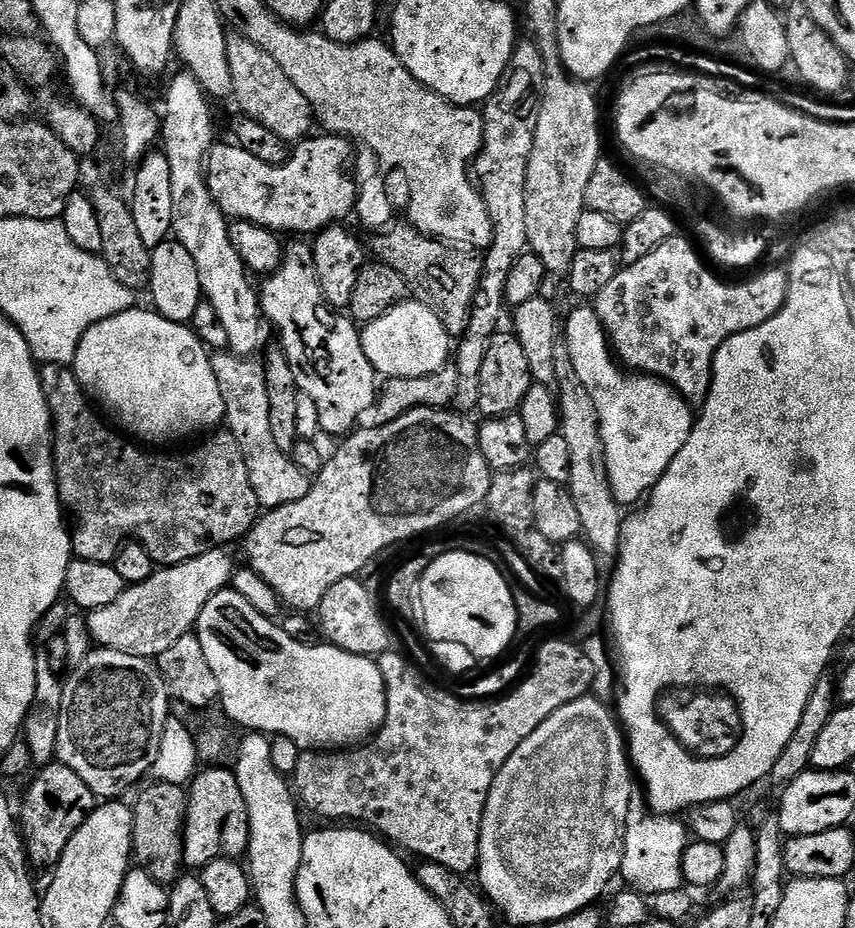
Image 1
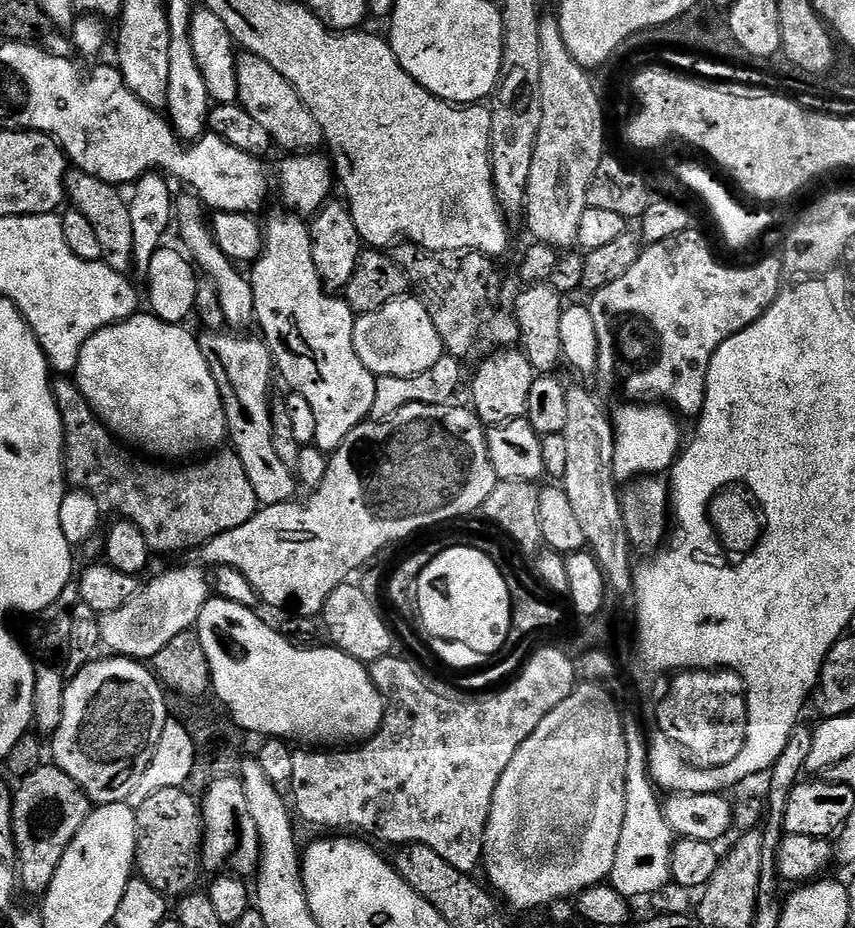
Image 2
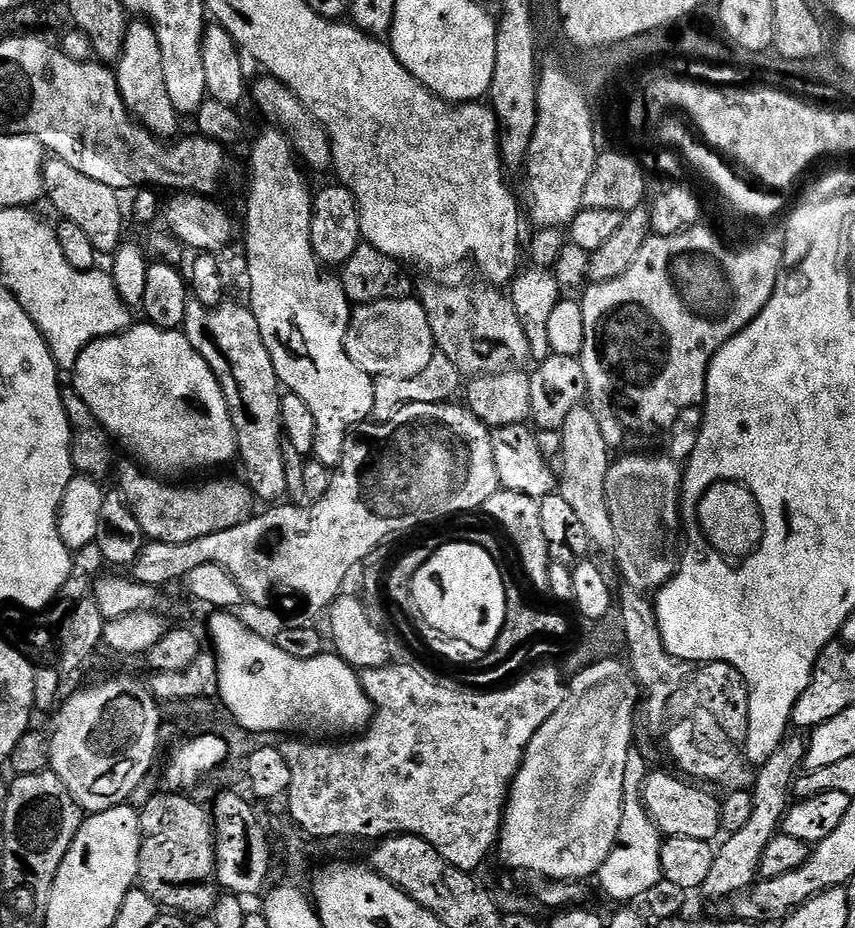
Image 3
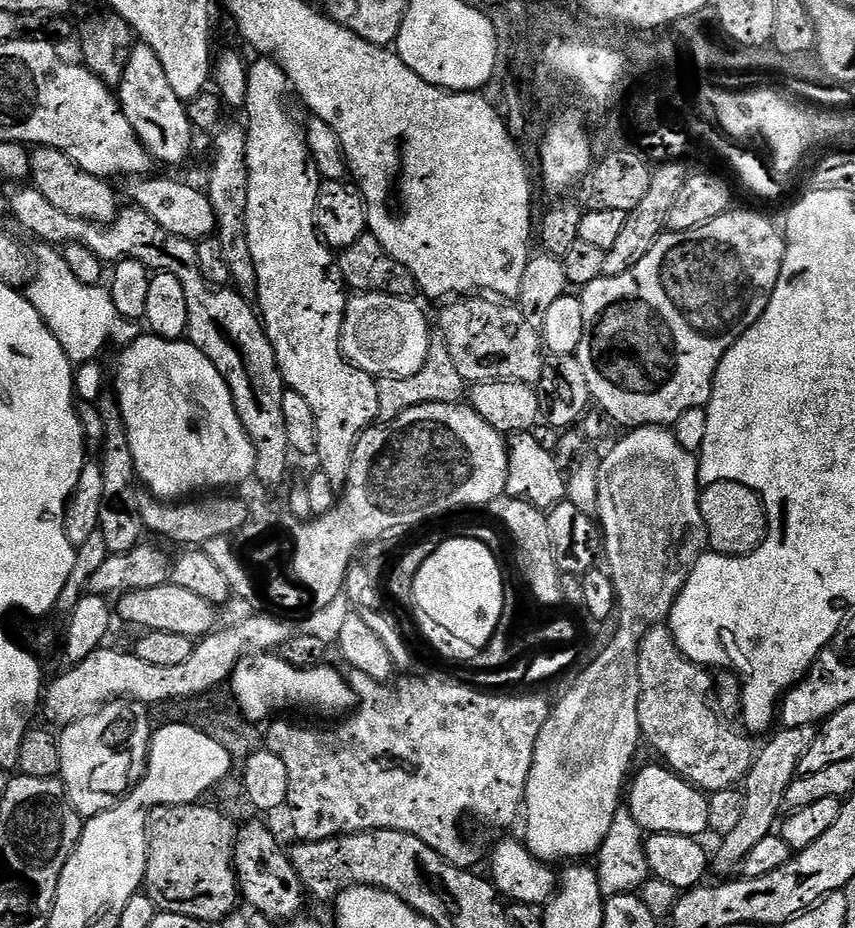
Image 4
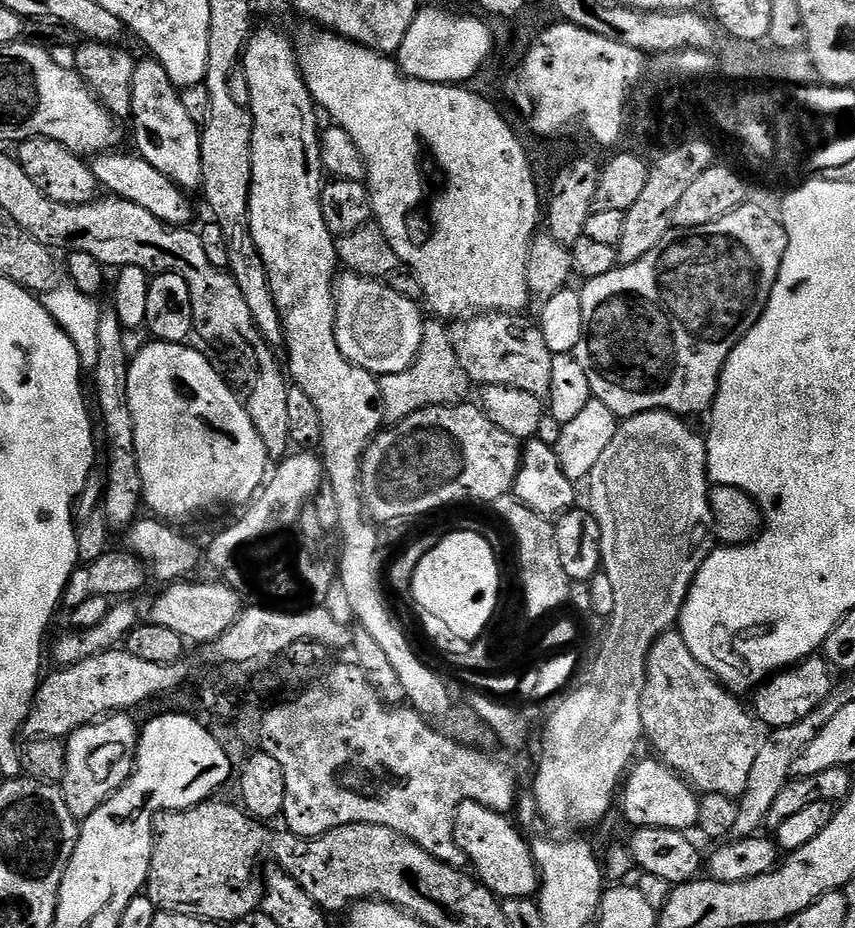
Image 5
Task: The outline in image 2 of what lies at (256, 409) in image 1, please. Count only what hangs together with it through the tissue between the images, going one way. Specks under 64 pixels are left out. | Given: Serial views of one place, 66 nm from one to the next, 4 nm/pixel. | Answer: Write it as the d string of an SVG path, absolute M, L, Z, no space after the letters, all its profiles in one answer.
M208 330L199 337L200 349L202 354L206 358L206 362L210 366L210 374L214 374L214 382L218 382L218 390L220 391L220 397L224 403L224 413L226 414L226 422L228 423L228 440L230 441L231 451L238 454L238 458L242 462L243 468L246 470L246 478L250 478L250 487L254 490L256 495L257 505L267 506L269 504L286 504L293 499L292 496L298 489L298 481L296 479L296 473L291 468L282 463L278 459L278 453L274 451L274 430L272 429L272 402L274 399L274 393L272 393L272 376L274 377L274 361L272 359L272 352L268 348L268 345L264 343L263 339L257 338L256 340L252 334L237 334L232 330Z

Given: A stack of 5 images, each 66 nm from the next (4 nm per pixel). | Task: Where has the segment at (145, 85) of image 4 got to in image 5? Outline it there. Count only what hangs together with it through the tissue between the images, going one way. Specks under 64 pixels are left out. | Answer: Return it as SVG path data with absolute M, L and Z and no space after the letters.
M151 58L137 59L132 87L132 136L136 139L135 151L154 166L170 182L185 190L199 189L203 185L203 166L200 161L201 125L190 118L182 106L181 89L170 82L170 74L158 61Z

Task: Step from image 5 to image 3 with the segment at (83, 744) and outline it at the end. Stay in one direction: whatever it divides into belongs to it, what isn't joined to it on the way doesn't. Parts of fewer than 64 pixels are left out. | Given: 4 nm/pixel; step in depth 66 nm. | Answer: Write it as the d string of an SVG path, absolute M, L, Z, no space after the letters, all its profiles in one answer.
M116 676L66 700L59 705L56 733L50 736L51 771L62 778L66 790L85 813L105 812L129 803L147 778L160 744L162 708L151 687L132 676Z

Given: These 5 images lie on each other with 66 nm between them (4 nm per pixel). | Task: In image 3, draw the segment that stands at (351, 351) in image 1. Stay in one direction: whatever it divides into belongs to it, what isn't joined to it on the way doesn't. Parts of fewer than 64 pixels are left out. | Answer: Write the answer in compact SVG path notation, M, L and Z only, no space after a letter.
M275 126L265 129L252 144L252 181L248 184L247 303L258 322L262 342L266 342L266 350L270 350L281 385L287 391L298 394L314 413L316 433L312 456L335 470L342 462L349 432L365 423L374 410L374 377L358 367L350 354L346 354L346 334L354 308L339 275L322 267L310 242L314 188L304 177L305 169L292 149L288 135Z

